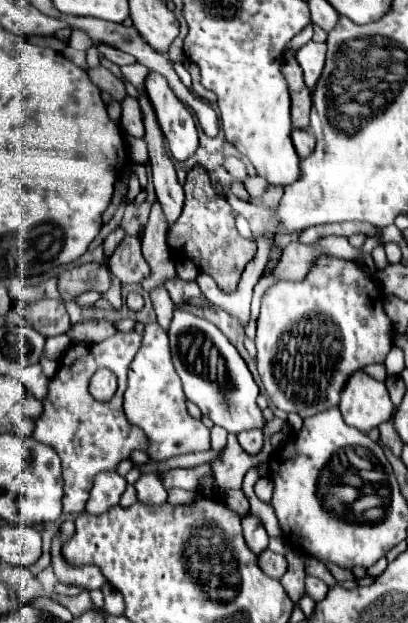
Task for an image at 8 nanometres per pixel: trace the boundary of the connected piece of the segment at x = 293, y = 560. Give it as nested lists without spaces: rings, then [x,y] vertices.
[[[292,549],[288,555],[288,571],[284,573],[284,577],[280,579],[280,583],[284,585],[288,597],[298,603],[300,597],[306,595],[306,589],[304,589],[304,579],[306,579],[306,573],[304,573],[304,559],[302,559],[302,553]]]

